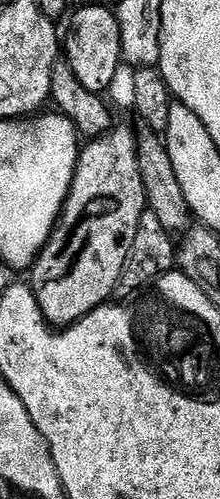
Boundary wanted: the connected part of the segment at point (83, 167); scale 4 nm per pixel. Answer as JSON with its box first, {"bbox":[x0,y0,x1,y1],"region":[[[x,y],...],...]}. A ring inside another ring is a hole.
{"bbox":[28,127,147,327],"region":[[[112,127],[107,133],[103,133],[102,136],[87,140],[81,146],[78,162],[75,165],[74,178],[70,183],[70,194],[66,196],[66,202],[62,204],[62,214],[58,216],[58,222],[54,224],[54,229],[46,240],[46,245],[40,250],[38,256],[34,258],[34,264],[28,270],[28,276],[30,276],[28,284],[34,290],[40,311],[46,316],[46,321],[49,325],[52,327],[74,325],[80,319],[84,319],[84,315],[96,311],[100,306],[107,304],[114,297],[114,288],[118,286],[118,281],[122,278],[126,260],[132,251],[132,239],[136,239],[136,227],[140,227],[140,219],[147,212],[144,183],[141,182],[140,167],[137,163],[135,130],[133,128],[118,129],[118,127]]]}

